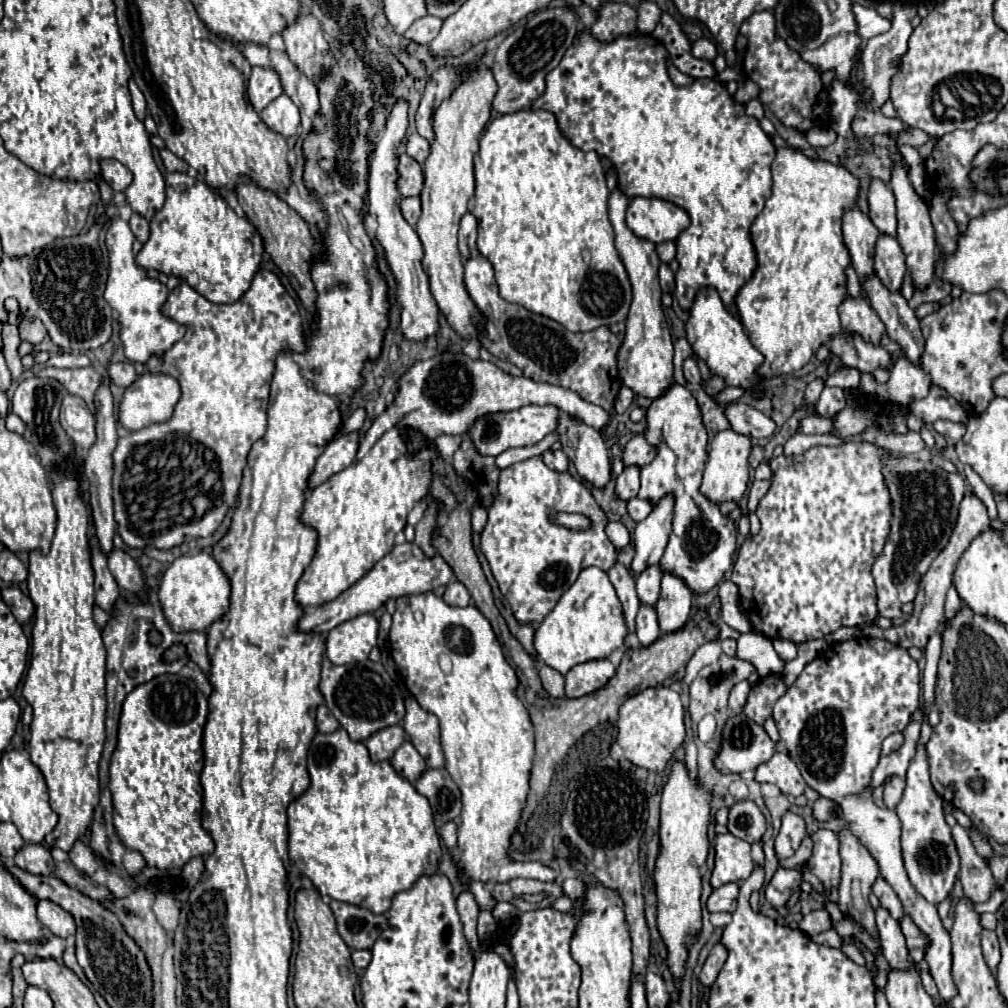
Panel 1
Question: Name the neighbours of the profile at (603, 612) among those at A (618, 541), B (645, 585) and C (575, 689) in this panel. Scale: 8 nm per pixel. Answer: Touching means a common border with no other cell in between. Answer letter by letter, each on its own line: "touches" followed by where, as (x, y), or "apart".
A: apart
B: apart
C: touches (583, 663)

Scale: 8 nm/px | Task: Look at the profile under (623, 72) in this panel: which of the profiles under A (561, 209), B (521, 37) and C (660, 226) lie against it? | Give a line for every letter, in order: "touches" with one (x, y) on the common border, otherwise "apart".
A: touches (563, 133)
B: touches (555, 67)
C: touches (672, 203)

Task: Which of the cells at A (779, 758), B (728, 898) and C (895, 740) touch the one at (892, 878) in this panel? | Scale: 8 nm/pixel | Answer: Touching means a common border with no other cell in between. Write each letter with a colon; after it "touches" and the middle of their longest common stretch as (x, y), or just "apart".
A: touches (796, 765)
B: apart
C: touches (884, 739)

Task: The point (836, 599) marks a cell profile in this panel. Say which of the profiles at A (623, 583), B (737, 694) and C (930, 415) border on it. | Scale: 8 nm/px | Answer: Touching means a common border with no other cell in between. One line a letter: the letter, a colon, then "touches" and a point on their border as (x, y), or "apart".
A: apart
B: apart
C: apart

